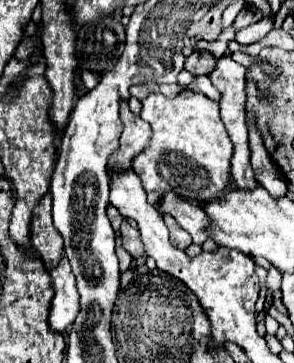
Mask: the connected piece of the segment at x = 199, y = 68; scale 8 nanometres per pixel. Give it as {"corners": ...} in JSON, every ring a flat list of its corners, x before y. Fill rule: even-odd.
{"corners":[[194,51,190,57,186,57,186,69,192,75,202,75,202,73,212,73,216,67,212,55,208,51]]}

